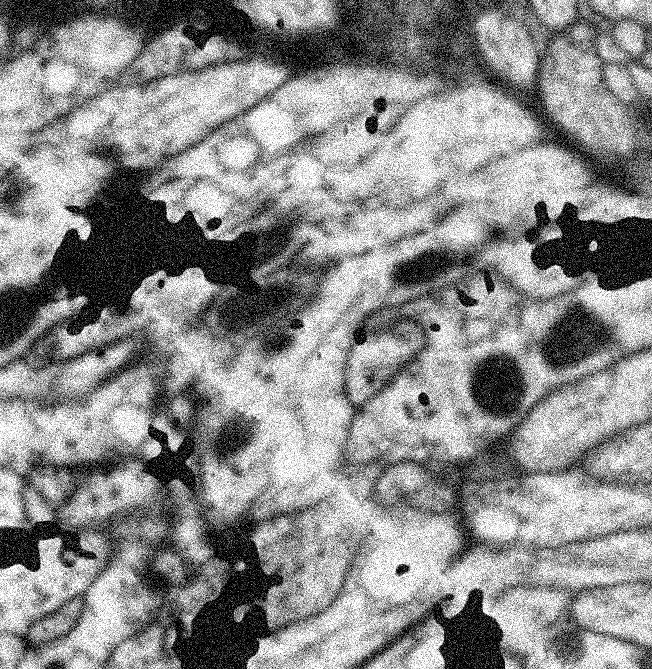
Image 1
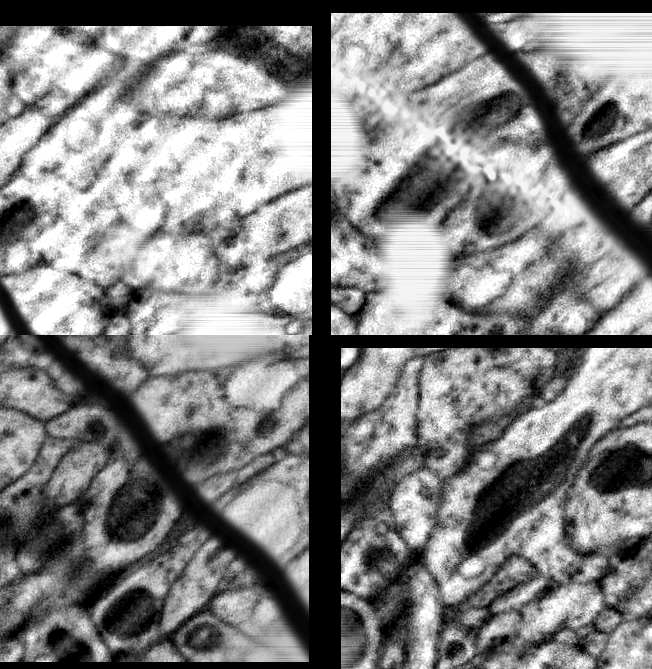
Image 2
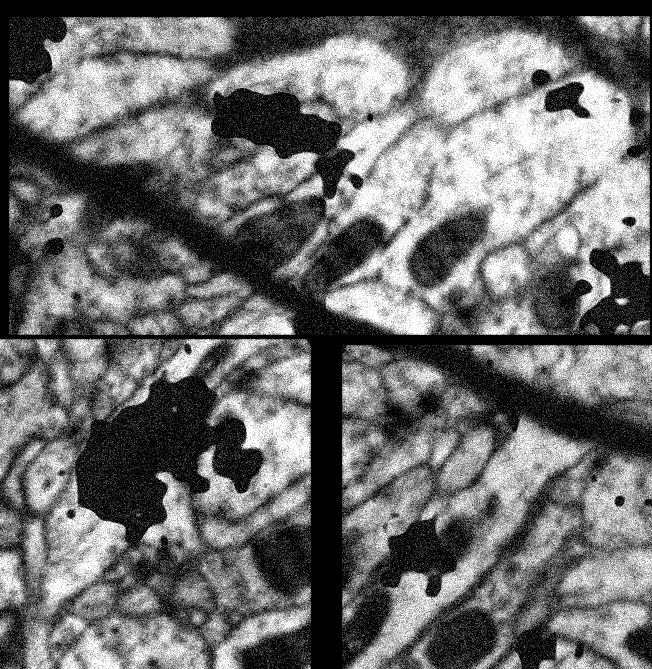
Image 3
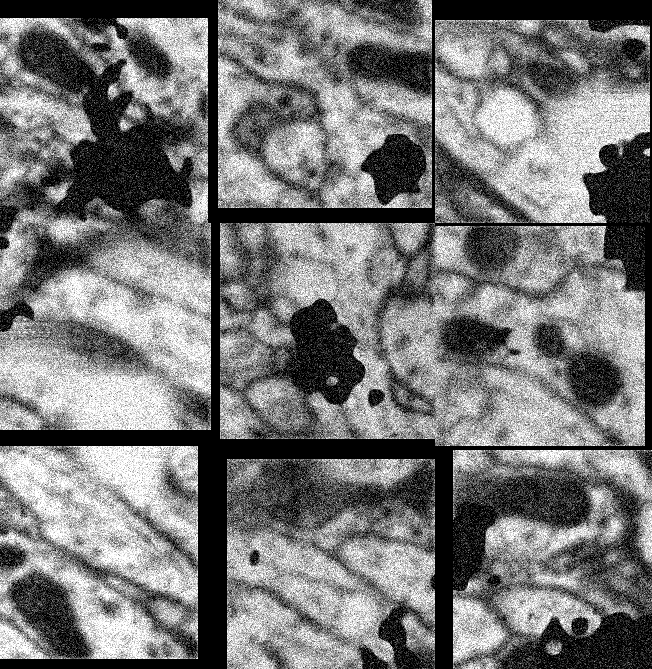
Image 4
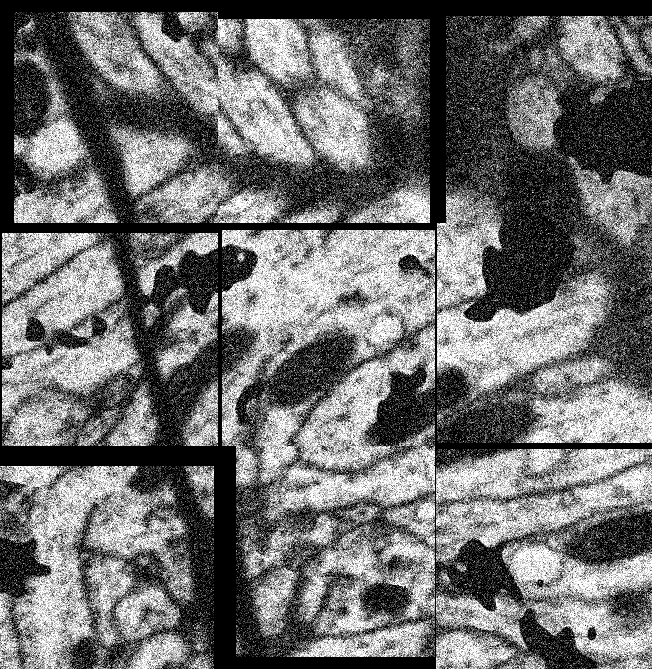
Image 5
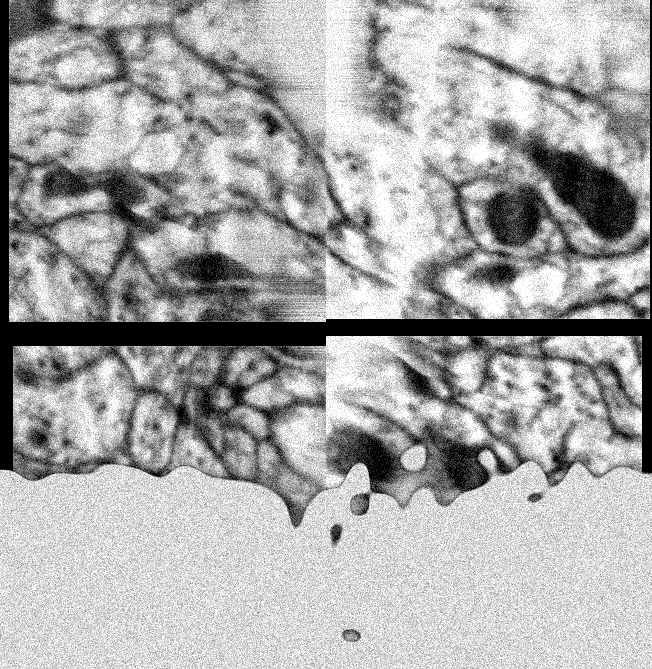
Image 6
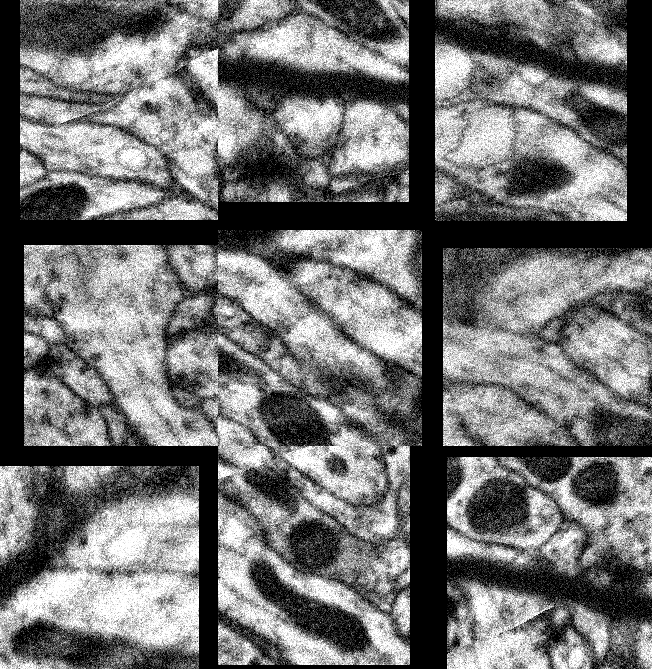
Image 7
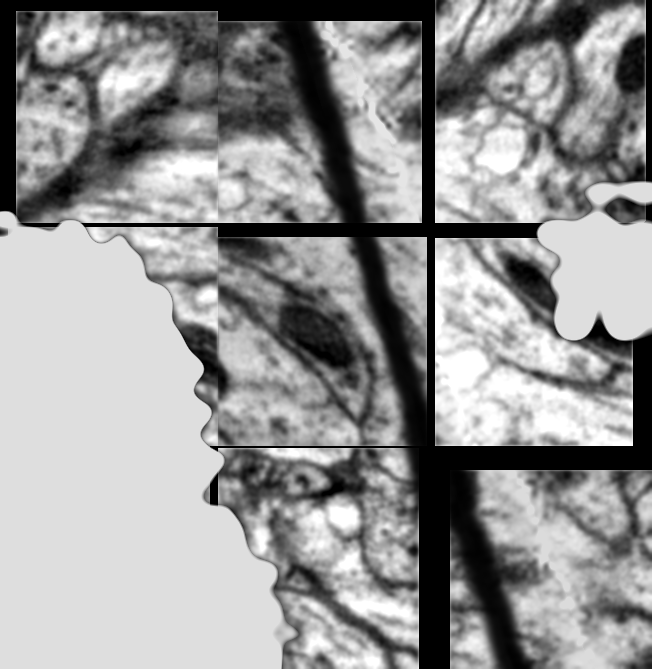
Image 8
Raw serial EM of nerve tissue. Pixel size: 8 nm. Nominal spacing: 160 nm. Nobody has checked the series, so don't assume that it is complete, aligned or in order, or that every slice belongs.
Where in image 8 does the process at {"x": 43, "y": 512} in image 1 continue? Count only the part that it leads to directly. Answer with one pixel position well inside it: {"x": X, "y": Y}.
{"x": 649, "y": 510}

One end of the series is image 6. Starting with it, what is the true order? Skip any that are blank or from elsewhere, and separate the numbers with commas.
6, 2, 3, 7, 4, 1, 8, 5

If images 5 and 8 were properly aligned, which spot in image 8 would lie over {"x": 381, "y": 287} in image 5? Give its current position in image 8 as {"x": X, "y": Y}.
{"x": 253, "y": 257}

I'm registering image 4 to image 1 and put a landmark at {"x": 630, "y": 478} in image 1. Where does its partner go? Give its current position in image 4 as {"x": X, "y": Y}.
{"x": 476, "y": 482}

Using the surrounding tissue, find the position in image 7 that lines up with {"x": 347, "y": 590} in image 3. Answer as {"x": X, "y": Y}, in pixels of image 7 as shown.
{"x": 279, "y": 552}

